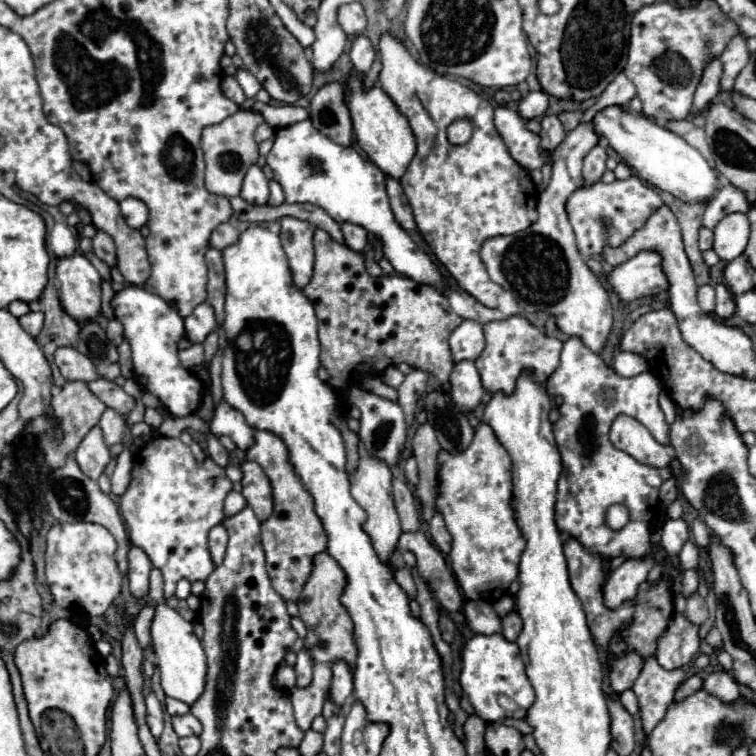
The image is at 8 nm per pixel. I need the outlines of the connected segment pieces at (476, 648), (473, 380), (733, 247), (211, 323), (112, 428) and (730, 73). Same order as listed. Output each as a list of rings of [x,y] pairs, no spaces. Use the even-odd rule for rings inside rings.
[[[474,635],[466,643],[462,653],[460,685],[462,685],[462,693],[470,699],[472,707],[476,709],[476,715],[488,723],[502,721],[504,717],[524,719],[528,707],[534,703],[534,689],[526,677],[518,645],[512,641],[506,641],[502,635]],[[498,695],[510,697],[518,705],[518,709],[512,713],[504,711],[496,701]]]
[[[460,361],[454,365],[452,377],[450,377],[452,389],[448,395],[452,397],[452,401],[462,409],[476,409],[482,395],[484,395],[484,387],[480,381],[480,373],[476,371],[474,361]]]
[[[744,213],[726,215],[714,229],[714,251],[722,261],[732,261],[744,253],[750,235],[750,221]]]
[[[200,303],[192,315],[184,319],[186,337],[190,343],[204,343],[206,335],[216,329],[216,317],[210,303]]]
[[[106,409],[102,419],[100,419],[100,429],[104,433],[104,441],[108,445],[114,445],[114,443],[120,443],[122,435],[124,435],[124,429],[126,429],[126,423],[122,421],[120,413],[112,411],[112,409]]]
[[[740,33],[734,35],[730,43],[726,45],[724,53],[720,55],[720,61],[724,65],[724,75],[720,81],[722,91],[730,91],[734,87],[734,79],[742,71],[742,67],[748,63],[748,57],[750,57],[750,51],[746,45],[746,37]]]

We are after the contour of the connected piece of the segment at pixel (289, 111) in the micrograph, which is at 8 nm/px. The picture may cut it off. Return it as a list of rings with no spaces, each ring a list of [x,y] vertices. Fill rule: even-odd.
[[[290,105],[276,107],[276,127],[286,127],[292,123],[304,121],[306,117],[308,117],[308,111],[302,107],[290,107]]]

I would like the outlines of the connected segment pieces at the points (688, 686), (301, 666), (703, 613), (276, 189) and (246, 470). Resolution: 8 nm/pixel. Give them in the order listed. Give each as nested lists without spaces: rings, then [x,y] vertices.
[[[692,675],[692,677],[688,677],[688,679],[678,687],[678,691],[676,691],[674,699],[676,699],[676,701],[680,701],[680,699],[684,699],[684,697],[692,695],[694,691],[698,691],[700,687],[702,687],[702,679],[700,679],[698,675]]]
[[[306,649],[298,651],[298,661],[294,665],[296,669],[296,685],[298,687],[308,687],[312,681],[312,673],[314,673],[314,659],[310,657],[310,653]]]
[[[694,593],[692,597],[688,597],[688,607],[686,607],[686,617],[694,623],[694,625],[702,625],[708,619],[708,605],[704,603],[704,599]]]
[[[274,179],[270,181],[270,199],[268,199],[268,205],[280,205],[284,203],[284,191],[280,187],[280,183],[276,183]]]
[[[244,461],[240,465],[244,477],[242,477],[242,495],[246,503],[254,509],[256,517],[260,521],[268,519],[272,515],[272,487],[270,479],[262,471],[262,467],[254,461]]]

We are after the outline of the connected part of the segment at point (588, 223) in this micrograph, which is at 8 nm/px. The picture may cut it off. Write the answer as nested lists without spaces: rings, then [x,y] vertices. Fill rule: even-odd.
[[[632,175],[624,181],[616,179],[610,185],[598,181],[590,187],[582,187],[582,189],[574,191],[568,197],[566,211],[568,211],[570,223],[574,227],[576,243],[578,243],[582,257],[598,257],[598,255],[602,255],[604,245],[620,247],[622,243],[626,243],[626,239],[632,237],[634,231],[644,227],[648,217],[662,205],[664,205],[664,201],[662,201],[660,193],[652,187],[646,187],[640,177]]]

